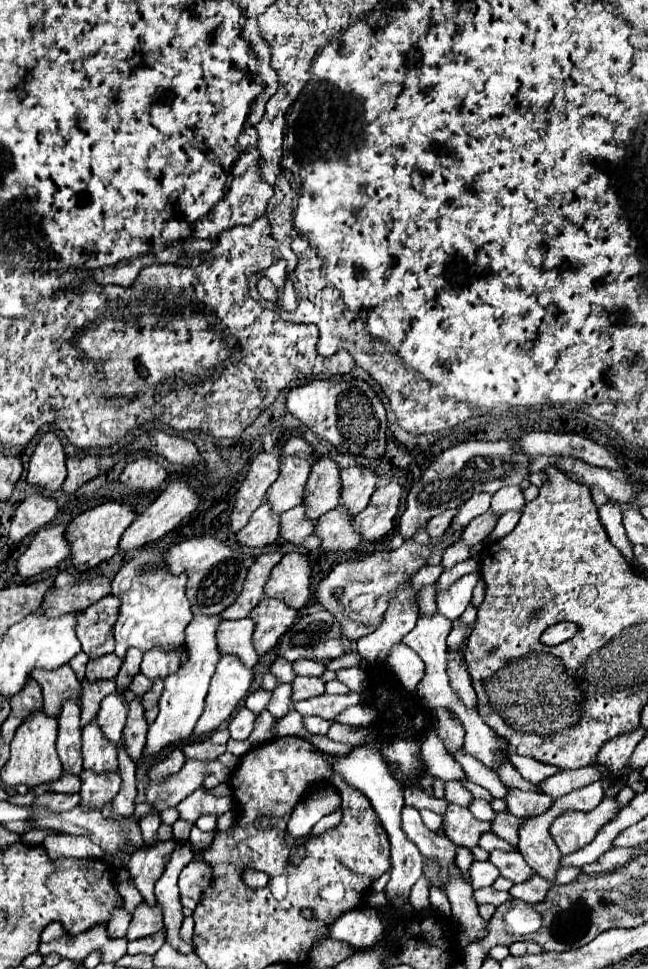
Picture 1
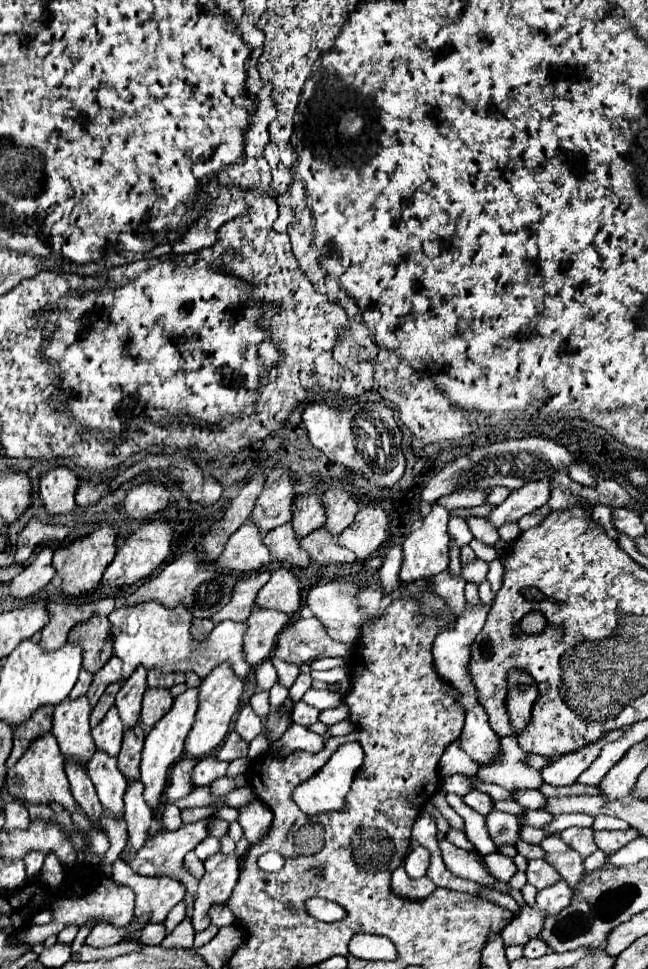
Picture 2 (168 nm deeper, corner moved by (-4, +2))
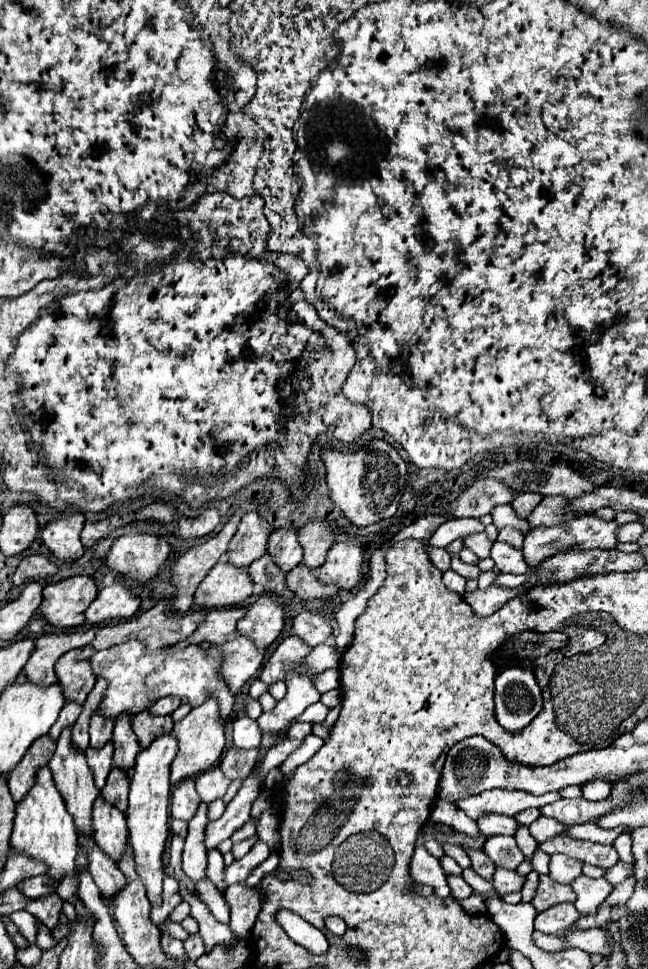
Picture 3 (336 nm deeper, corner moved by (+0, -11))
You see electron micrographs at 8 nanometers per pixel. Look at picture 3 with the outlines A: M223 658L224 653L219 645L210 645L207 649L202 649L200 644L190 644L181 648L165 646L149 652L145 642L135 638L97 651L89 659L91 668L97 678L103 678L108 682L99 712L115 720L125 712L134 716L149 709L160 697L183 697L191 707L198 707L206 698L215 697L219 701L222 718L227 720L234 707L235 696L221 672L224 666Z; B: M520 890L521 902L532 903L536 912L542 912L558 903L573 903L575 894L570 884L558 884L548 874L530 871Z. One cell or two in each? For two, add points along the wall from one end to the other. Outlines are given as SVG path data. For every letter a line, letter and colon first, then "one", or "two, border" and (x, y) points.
A: one
B: two, border (539, 876), (535, 889), (531, 902)

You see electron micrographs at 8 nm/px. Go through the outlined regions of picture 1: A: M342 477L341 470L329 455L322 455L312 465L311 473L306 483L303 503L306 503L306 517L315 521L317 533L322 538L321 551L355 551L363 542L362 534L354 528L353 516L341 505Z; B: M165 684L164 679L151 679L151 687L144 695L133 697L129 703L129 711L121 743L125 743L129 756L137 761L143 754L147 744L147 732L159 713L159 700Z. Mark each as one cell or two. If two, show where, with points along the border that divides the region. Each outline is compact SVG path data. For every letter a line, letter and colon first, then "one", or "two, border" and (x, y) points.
A: two, border (340, 505), (329, 509), (316, 521)
B: two, border (141, 697), (144, 716), (149, 724)

